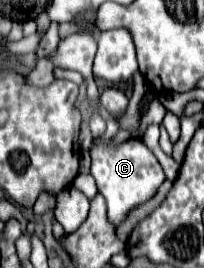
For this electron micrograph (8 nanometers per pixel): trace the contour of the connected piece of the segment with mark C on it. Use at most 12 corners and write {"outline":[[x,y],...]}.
{"outline":[[140,138],[96,140],[90,174],[116,226],[164,182]]}

